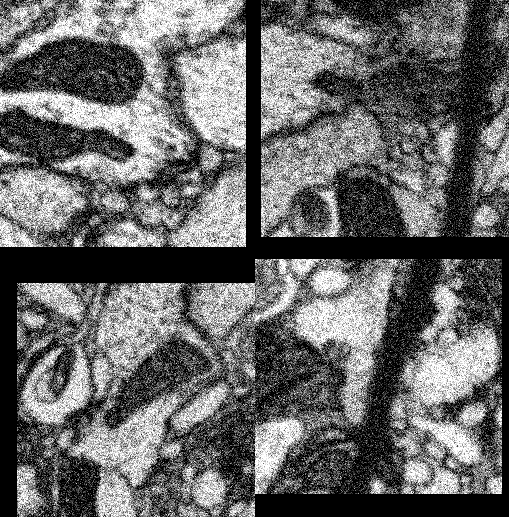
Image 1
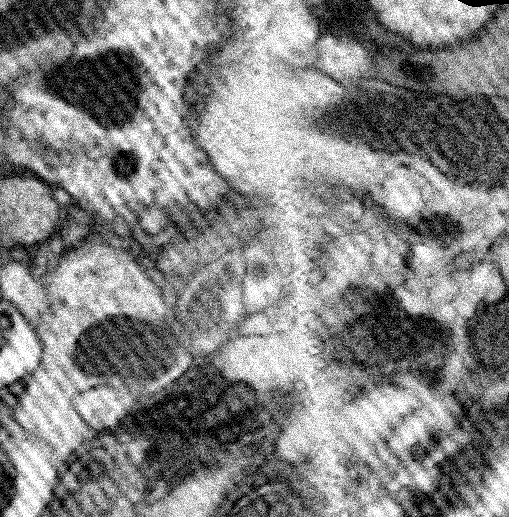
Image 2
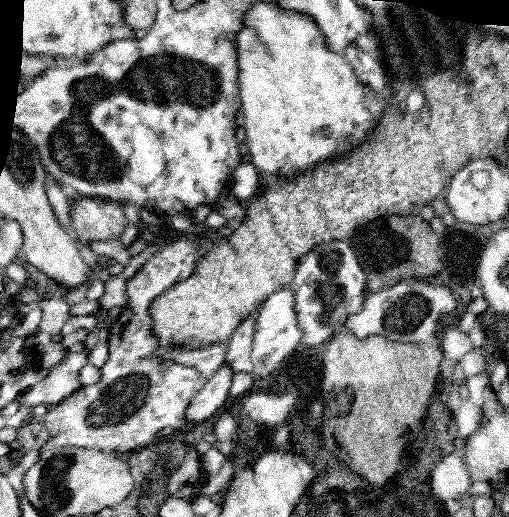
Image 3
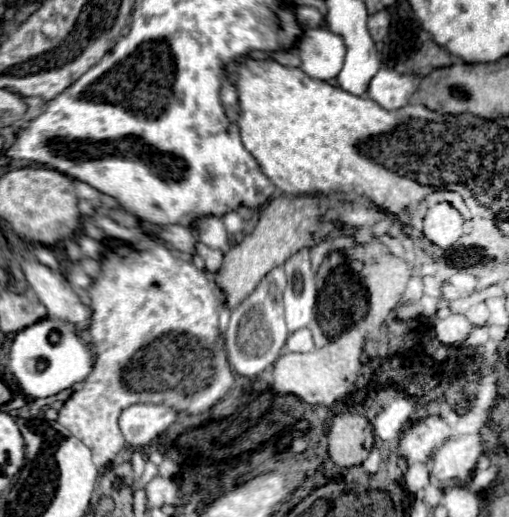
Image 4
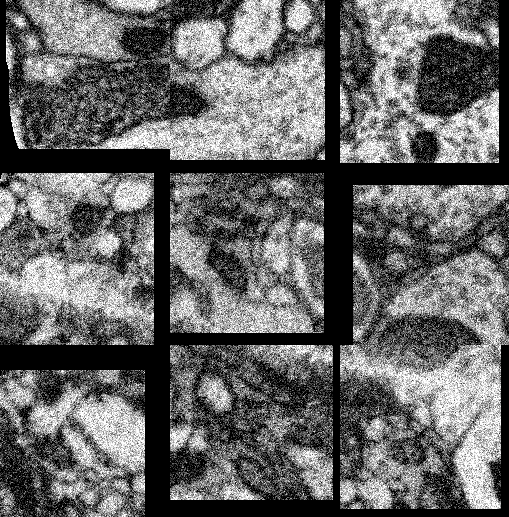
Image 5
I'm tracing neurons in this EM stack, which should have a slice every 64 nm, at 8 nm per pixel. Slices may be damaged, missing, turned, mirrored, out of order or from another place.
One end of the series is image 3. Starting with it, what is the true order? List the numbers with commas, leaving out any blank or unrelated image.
3, 1, 4, 2, 5

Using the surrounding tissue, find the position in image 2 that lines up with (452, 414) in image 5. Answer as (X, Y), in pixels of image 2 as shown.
(58, 431)

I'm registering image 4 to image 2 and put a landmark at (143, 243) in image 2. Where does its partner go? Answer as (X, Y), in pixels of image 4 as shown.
(205, 255)

